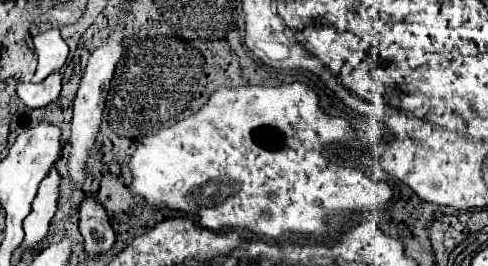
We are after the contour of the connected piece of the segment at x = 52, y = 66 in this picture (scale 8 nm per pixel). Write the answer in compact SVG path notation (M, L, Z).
M56 28L34 36L34 50L38 54L38 68L32 82L42 82L48 74L58 72L68 56L68 44Z

